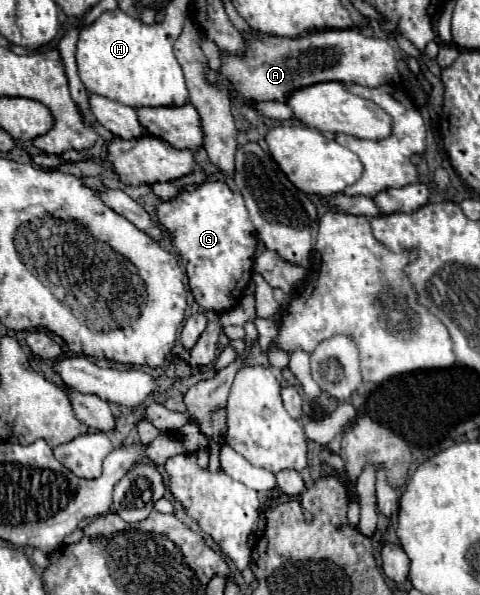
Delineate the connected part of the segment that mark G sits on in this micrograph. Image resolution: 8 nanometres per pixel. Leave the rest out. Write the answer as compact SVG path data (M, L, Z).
M222 181L200 183L192 191L164 201L158 207L158 223L172 233L176 253L186 265L192 295L200 307L214 313L226 313L244 297L244 289L252 277L256 229L240 191L230 189Z

